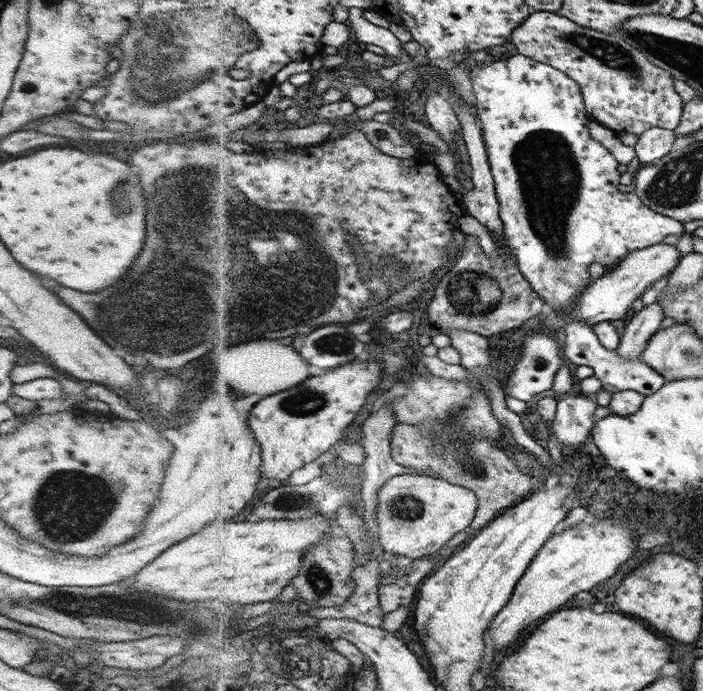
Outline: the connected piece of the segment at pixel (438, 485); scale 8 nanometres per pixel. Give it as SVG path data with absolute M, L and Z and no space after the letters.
M422 474L396 476L388 480L380 492L381 541L386 551L413 560L435 554L454 540L456 534L471 526L477 506L476 495L464 486Z

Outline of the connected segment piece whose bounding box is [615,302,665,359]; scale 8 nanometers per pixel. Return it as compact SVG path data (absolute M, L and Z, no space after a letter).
M652 303L633 314L615 351L622 358L640 359L648 341L664 320L663 306Z

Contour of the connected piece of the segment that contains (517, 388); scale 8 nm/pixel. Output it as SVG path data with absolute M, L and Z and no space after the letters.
M530 331L525 336L525 340L518 353L518 364L515 365L509 379L502 386L502 391L516 400L528 402L534 394L540 394L544 390L550 390L557 370L562 360L558 359L557 354L561 351L560 344L556 337L550 333L541 331Z

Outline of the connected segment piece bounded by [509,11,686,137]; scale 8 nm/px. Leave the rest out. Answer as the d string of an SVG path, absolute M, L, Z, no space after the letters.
M533 11L510 38L509 43L513 44L521 55L536 59L536 62L549 63L575 79L582 87L584 103L590 117L619 135L632 133L638 137L639 134L656 127L673 131L683 119L686 104L675 90L674 76L663 67L656 66L644 52L632 47L616 34L604 34L603 31L580 26L579 23L558 13Z

